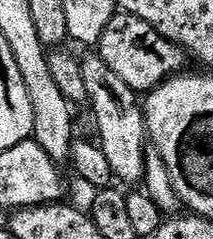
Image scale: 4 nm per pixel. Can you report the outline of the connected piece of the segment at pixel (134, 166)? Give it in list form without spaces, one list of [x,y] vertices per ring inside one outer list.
[[[91,55],[87,60],[84,59],[82,68],[89,102],[93,104],[94,121],[100,135],[98,143],[108,159],[113,176],[130,185],[141,184],[145,178],[145,161],[148,152],[148,136],[143,110],[137,106],[136,108],[132,105],[126,107],[120,103],[128,96],[127,87],[118,75],[106,68],[98,56]]]

